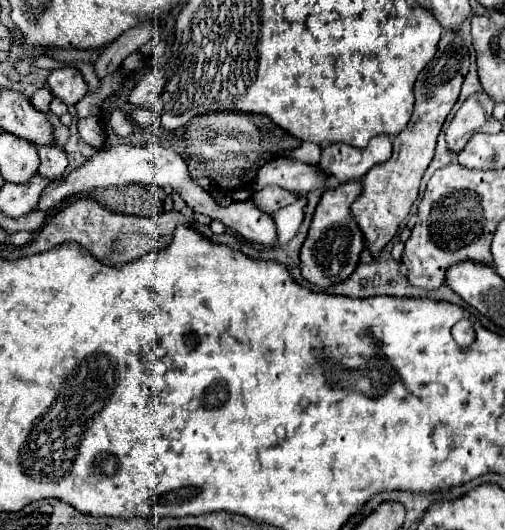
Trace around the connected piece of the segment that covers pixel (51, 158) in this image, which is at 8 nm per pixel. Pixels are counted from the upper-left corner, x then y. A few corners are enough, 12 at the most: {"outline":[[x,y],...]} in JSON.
{"outline":[[56,144],[36,146],[38,174],[58,180],[68,160]]}

